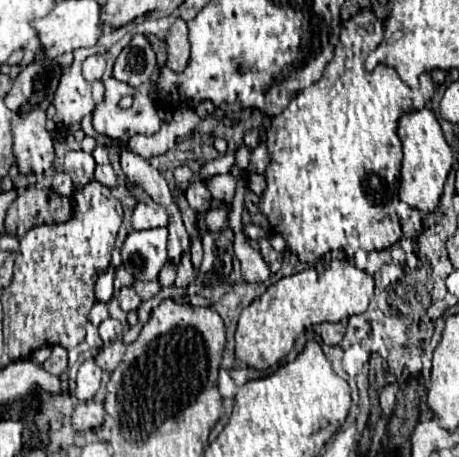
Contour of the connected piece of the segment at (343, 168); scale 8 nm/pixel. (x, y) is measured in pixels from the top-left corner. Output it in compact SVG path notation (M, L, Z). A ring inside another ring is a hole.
M371 8L357 12L353 18L343 22L333 60L327 64L321 80L311 84L307 90L301 90L291 100L287 110L271 118L271 128L267 130L271 164L265 170L267 188L261 196L259 208L267 216L271 230L281 234L287 240L289 250L295 252L303 262L315 262L331 250L341 250L346 255L352 255L358 249L383 250L401 238L399 218L395 214L395 206L399 202L395 194L403 158L401 142L397 138L397 120L403 116L403 112L425 108L425 102L434 95L435 85L430 74L423 73L419 90L411 90L399 78L395 68L377 64L375 70L367 72L355 62L355 58L367 58L367 54L375 50L381 40L383 22L375 18ZM361 176L369 178L369 182L359 182Z

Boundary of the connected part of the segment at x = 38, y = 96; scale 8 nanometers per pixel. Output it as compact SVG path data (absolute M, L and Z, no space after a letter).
M43 50L35 54L35 60L21 68L19 76L13 80L13 88L5 96L7 108L15 112L15 120L11 122L13 132L13 154L17 158L17 166L21 172L45 172L53 164L53 140L45 130L45 110L53 102L53 94L61 80L61 66L53 58L45 58Z

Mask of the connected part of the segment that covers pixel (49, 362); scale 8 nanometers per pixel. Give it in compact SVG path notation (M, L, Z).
M51 346L51 356L41 366L55 376L63 374L67 370L67 350L63 346Z

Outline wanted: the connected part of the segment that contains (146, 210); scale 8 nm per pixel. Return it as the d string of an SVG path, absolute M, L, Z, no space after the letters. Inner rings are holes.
M143 196L133 212L131 212L131 226L133 230L147 230L147 228L159 228L159 226L167 226L169 216L163 210L163 206L159 206L157 202L153 202L151 198Z

